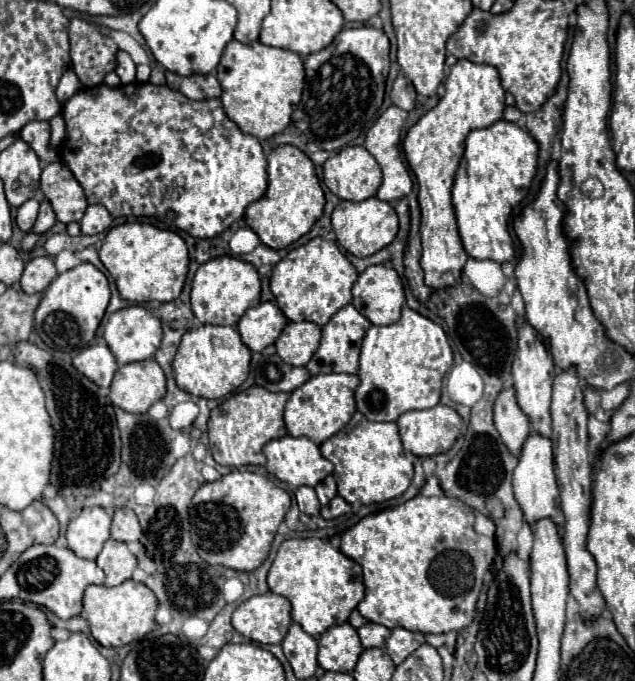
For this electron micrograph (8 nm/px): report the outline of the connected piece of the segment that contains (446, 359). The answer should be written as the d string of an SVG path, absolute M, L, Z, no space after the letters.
M410 307L402 309L400 321L376 327L372 325L360 353L360 385L356 387L356 409L370 421L396 421L412 409L430 409L438 405L442 379L452 367L452 349L444 329L422 317Z

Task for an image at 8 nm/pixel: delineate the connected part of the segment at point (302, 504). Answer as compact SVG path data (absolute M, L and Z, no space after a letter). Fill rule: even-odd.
M300 487L296 489L296 501L302 513L306 515L320 515L320 503L316 497L316 491L312 487Z

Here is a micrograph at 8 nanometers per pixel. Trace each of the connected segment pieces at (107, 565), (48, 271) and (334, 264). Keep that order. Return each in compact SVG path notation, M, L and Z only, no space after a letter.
M114 539L106 541L106 545L100 551L96 563L106 573L104 585L108 585L108 587L120 585L122 581L130 579L132 571L138 565L136 557L128 551L126 543L120 543L120 541L114 541Z
M36 257L24 267L20 285L22 285L24 293L34 295L34 293L44 291L56 275L58 275L58 271L56 271L52 257Z
M314 237L306 245L292 249L274 265L270 291L274 293L278 307L290 321L312 321L322 327L338 309L346 307L352 301L352 285L356 283L356 279L358 271L340 253L336 241Z

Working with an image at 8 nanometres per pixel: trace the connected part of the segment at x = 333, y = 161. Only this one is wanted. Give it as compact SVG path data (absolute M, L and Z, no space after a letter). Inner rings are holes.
M360 145L344 147L324 163L324 185L346 201L364 201L376 195L382 181L378 161Z

